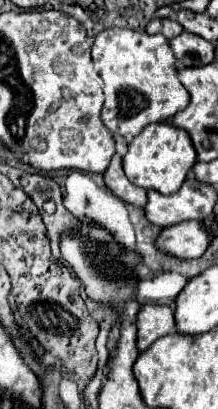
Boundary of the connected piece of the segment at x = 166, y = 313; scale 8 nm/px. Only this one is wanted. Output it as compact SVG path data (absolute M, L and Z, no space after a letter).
M142 304L136 318L136 328L138 328L136 346L140 352L144 352L154 340L174 332L172 308L158 304Z

